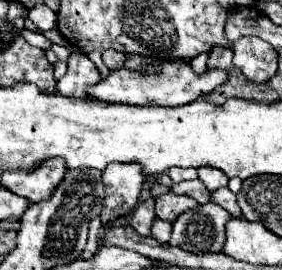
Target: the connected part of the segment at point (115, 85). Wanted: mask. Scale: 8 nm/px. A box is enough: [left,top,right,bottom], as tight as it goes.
[91,55,227,107]

